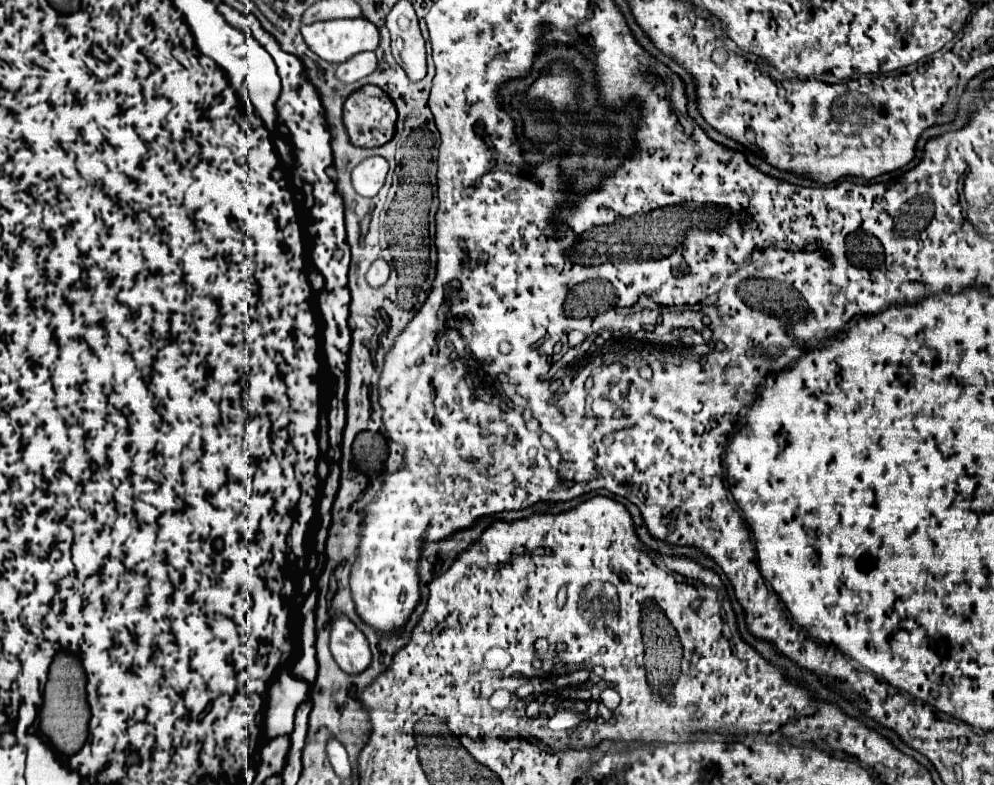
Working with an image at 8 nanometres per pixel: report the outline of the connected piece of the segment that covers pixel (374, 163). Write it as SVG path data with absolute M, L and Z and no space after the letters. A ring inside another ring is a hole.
M368 157L352 171L352 185L362 197L374 197L384 185L388 161L384 157Z

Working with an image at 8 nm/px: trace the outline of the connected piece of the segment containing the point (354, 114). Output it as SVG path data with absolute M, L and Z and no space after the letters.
M364 85L362 89L354 91L344 103L344 125L348 129L350 141L358 147L380 147L388 143L394 135L396 119L398 113L392 99L376 85Z

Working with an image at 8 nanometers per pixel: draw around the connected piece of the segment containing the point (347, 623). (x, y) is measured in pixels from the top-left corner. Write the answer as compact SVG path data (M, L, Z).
M344 613L336 615L330 623L330 651L346 673L362 673L372 659L368 639Z

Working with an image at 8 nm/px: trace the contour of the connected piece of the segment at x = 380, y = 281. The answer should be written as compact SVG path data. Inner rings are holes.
M376 259L366 273L366 279L372 287L382 287L390 279L390 265L384 259Z

